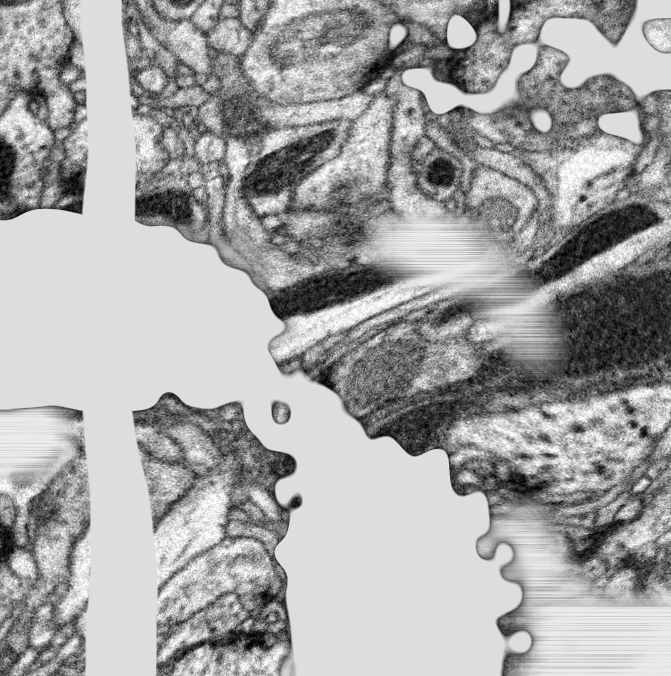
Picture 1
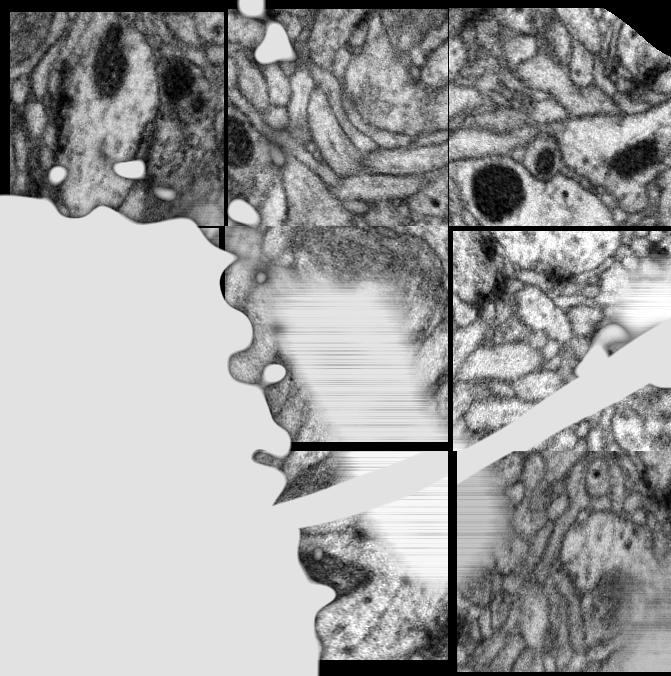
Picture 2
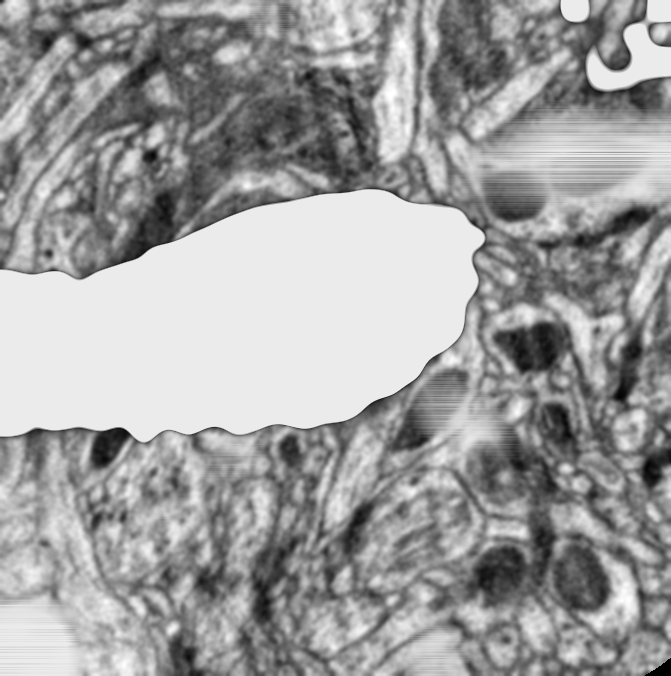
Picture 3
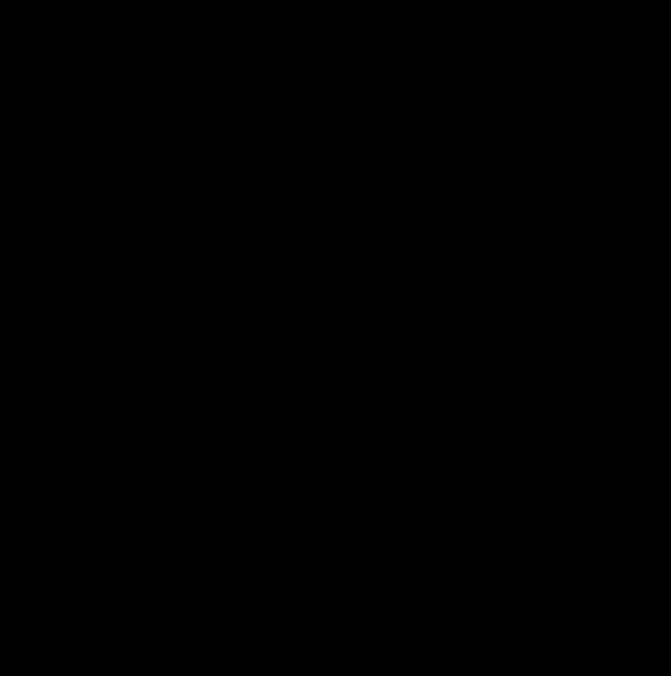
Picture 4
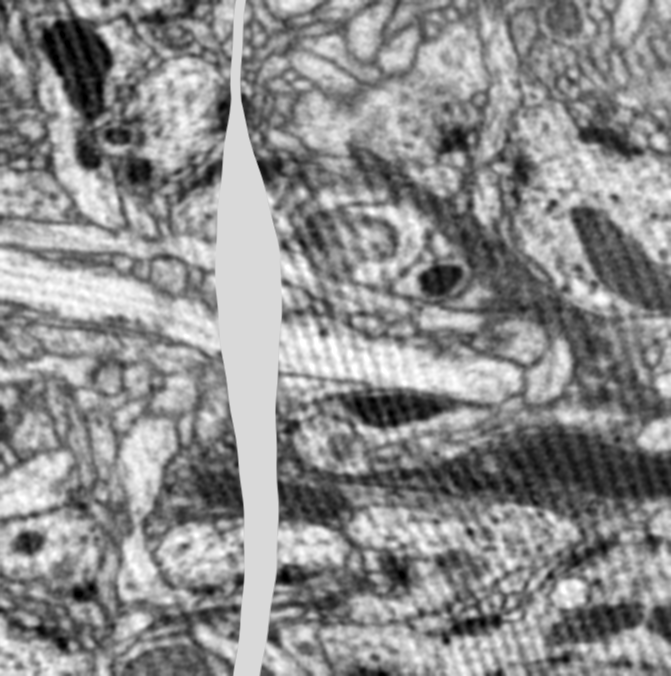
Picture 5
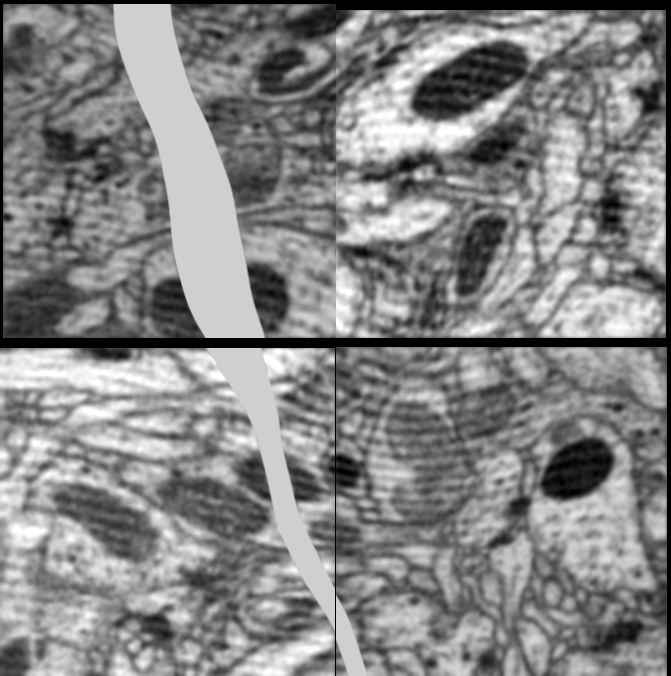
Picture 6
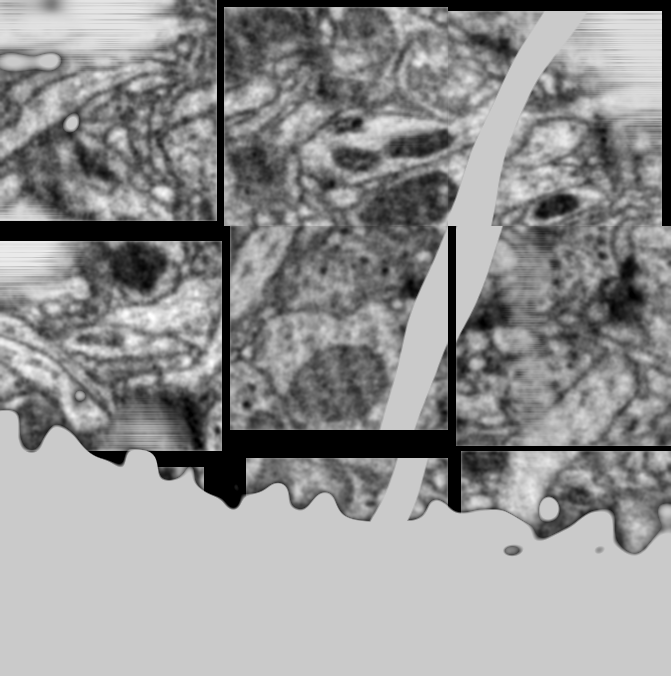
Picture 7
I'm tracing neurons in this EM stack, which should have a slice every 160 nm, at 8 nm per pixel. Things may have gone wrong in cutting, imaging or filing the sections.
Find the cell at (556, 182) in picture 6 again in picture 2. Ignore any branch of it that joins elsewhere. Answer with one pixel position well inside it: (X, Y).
(254, 84)

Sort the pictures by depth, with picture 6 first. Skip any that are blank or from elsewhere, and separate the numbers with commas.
6, 2, 5, 1, 3, 7

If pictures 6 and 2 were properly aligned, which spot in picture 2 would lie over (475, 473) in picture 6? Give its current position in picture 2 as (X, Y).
(419, 236)

